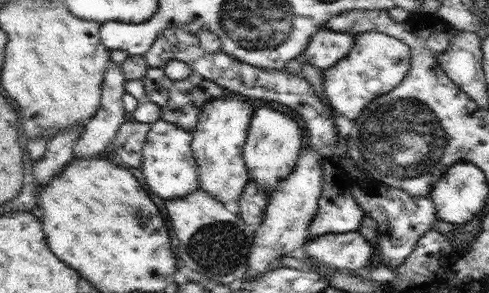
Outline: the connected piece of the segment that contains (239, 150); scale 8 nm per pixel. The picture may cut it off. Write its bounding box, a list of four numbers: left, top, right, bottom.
[191,92,255,204]

